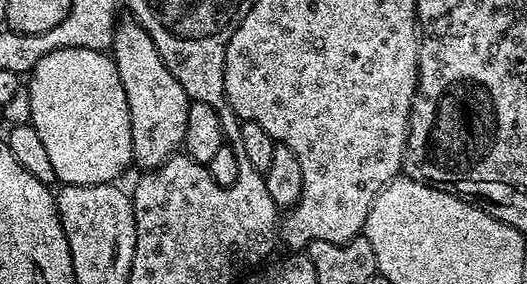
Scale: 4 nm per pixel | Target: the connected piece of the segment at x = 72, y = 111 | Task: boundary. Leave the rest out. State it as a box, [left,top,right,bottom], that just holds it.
[25,48,133,185]

